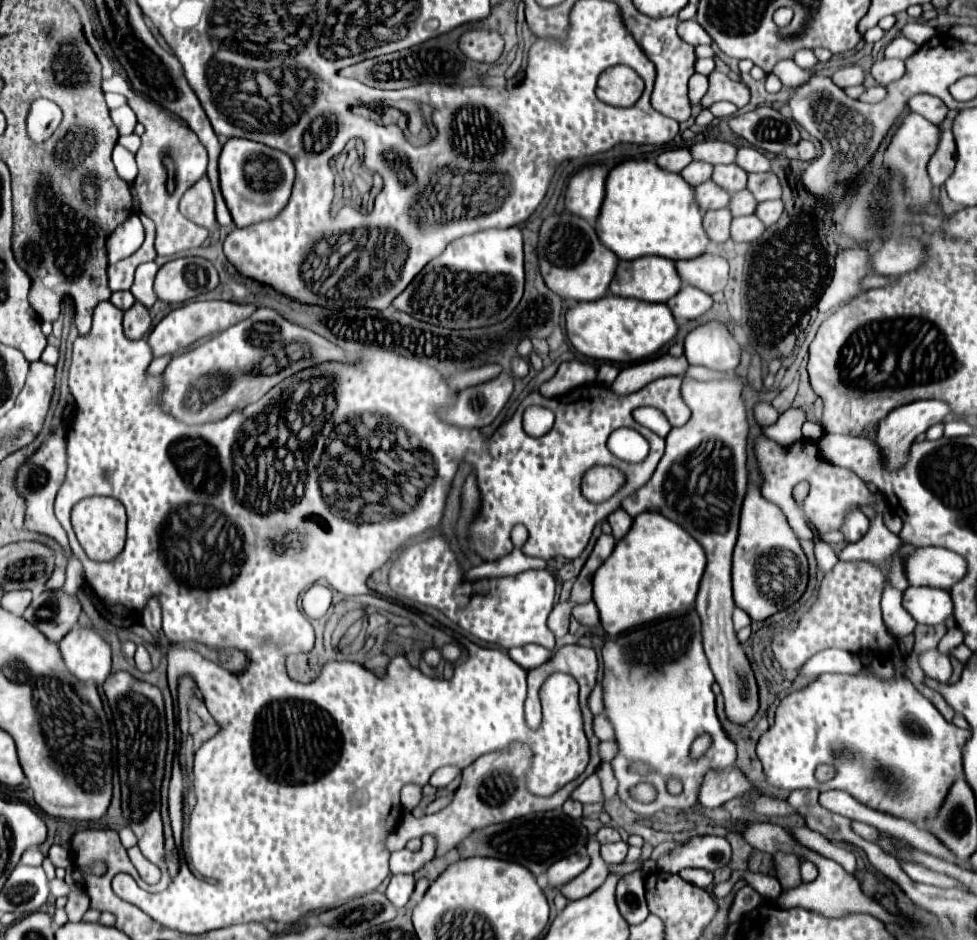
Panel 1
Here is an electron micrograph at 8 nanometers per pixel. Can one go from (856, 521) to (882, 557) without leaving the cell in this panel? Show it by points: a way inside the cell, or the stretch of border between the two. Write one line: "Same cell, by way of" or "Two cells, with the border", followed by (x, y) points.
Two cells, with the border (847, 543), (855, 543), (856, 541), (862, 539), (862, 537), (865, 537), (866, 533), (868, 533), (868, 531), (870, 530), (871, 521)

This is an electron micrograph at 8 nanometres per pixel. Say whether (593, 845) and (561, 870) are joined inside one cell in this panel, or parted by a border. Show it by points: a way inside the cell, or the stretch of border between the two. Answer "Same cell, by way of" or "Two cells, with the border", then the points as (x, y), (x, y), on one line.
Two cells, with the border (558, 891), (559, 888), (562, 888), (562, 885), (572, 881), (574, 877), (583, 873), (590, 866), (591, 859), (586, 853)

